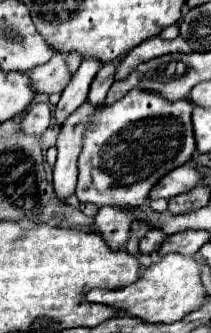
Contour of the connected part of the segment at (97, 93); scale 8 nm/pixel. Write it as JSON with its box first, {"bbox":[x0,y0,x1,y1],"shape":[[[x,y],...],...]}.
{"bbox":[89,62,119,104],"shape":[[[107,62],[101,66],[101,70],[97,72],[97,76],[93,78],[93,84],[91,84],[91,90],[89,90],[89,102],[91,104],[103,104],[105,102],[105,96],[111,88],[111,84],[115,82],[113,74],[115,74],[115,68],[117,68],[119,62]]]}

